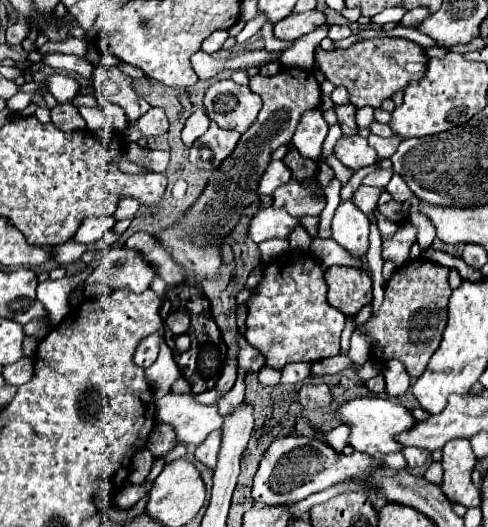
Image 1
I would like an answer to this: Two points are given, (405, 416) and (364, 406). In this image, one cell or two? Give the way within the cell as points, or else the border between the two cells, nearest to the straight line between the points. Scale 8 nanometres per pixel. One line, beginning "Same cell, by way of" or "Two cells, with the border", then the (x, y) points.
Same cell, by way of (384, 408)

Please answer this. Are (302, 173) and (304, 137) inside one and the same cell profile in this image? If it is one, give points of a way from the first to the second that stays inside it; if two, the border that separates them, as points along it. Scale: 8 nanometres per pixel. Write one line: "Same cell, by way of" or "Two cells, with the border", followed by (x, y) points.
Two cells, with the border (292, 142), (292, 144), (299, 150), (299, 153), (303, 157), (306, 157), (307, 159), (313, 159), (313, 161), (318, 162)

